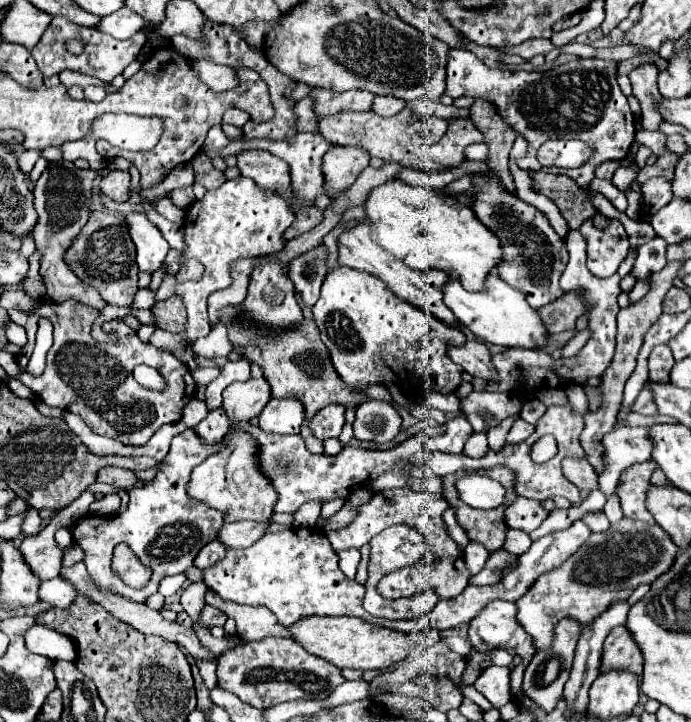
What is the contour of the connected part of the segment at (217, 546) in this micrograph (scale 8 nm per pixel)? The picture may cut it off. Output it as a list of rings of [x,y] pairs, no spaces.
[[[210,541],[210,543],[206,543],[206,545],[200,549],[200,553],[196,555],[194,567],[198,567],[198,569],[212,567],[212,563],[218,563],[224,555],[226,555],[226,547],[224,547],[222,543]]]

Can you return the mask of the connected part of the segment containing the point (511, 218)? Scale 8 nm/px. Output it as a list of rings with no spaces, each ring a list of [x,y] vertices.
[[[484,175],[474,177],[474,187],[478,189],[476,207],[472,207],[476,217],[480,217],[480,221],[490,231],[500,235],[502,241],[504,263],[498,267],[500,279],[520,289],[534,309],[560,299],[564,291],[560,289],[558,281],[568,263],[564,239],[560,239],[556,231],[552,231],[548,219],[544,219],[544,215],[540,215],[536,207],[528,207],[528,203],[524,203],[516,195],[504,195],[504,191],[496,187],[496,183],[484,183]]]

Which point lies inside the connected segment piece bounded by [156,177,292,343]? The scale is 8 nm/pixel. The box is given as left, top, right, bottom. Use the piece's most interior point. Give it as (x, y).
(237, 220)

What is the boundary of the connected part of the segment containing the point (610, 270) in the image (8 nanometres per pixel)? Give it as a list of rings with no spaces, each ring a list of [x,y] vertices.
[[[586,219],[580,233],[588,241],[588,269],[596,277],[610,277],[618,271],[618,265],[628,253],[628,235],[618,219],[608,219],[604,229],[596,227],[592,219]]]

